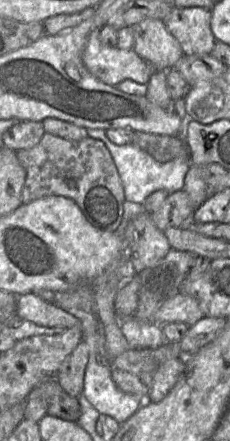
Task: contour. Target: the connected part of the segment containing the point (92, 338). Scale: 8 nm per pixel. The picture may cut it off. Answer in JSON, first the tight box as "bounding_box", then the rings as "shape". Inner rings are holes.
{"bounding_box":[65,308,145,423],"shape":[[[68,308],[65,311],[77,317],[83,331],[84,341],[89,348],[89,359],[84,376],[83,395],[97,409],[100,414],[113,417],[118,423],[124,423],[145,402],[145,397],[123,392],[112,379],[110,358],[106,351],[106,339],[97,316],[92,312]]]}

